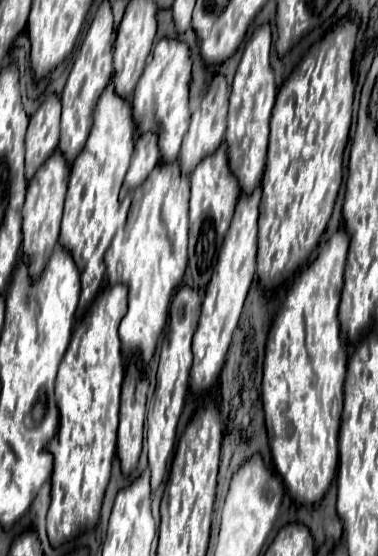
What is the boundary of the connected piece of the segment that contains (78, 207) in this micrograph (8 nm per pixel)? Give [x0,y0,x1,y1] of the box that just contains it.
[59,81,137,313]

